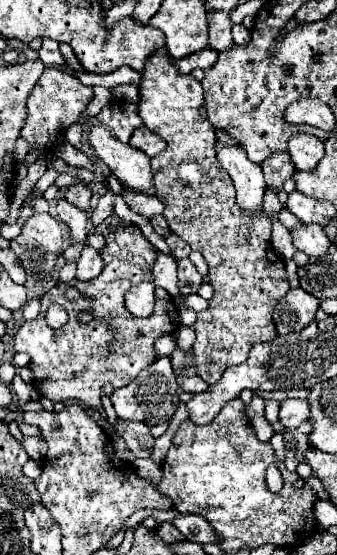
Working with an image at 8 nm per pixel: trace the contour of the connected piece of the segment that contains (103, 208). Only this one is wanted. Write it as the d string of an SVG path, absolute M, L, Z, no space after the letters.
M106 191L106 195L100 197L98 205L90 211L90 223L94 227L98 227L112 211L114 211L114 193L112 191Z

